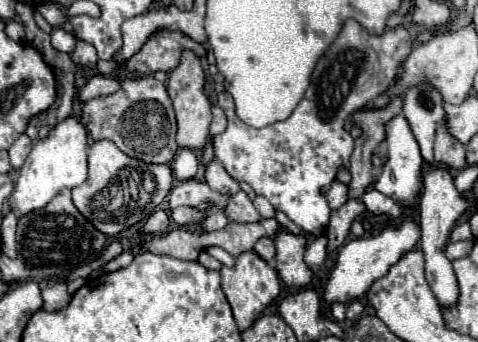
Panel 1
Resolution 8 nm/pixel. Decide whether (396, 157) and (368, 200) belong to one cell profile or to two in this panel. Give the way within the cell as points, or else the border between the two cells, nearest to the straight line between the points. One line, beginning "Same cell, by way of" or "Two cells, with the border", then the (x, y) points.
Two cells, with the border (371, 187), (380, 191), (383, 195), (395, 199), (396, 202), (402, 203), (405, 207)

